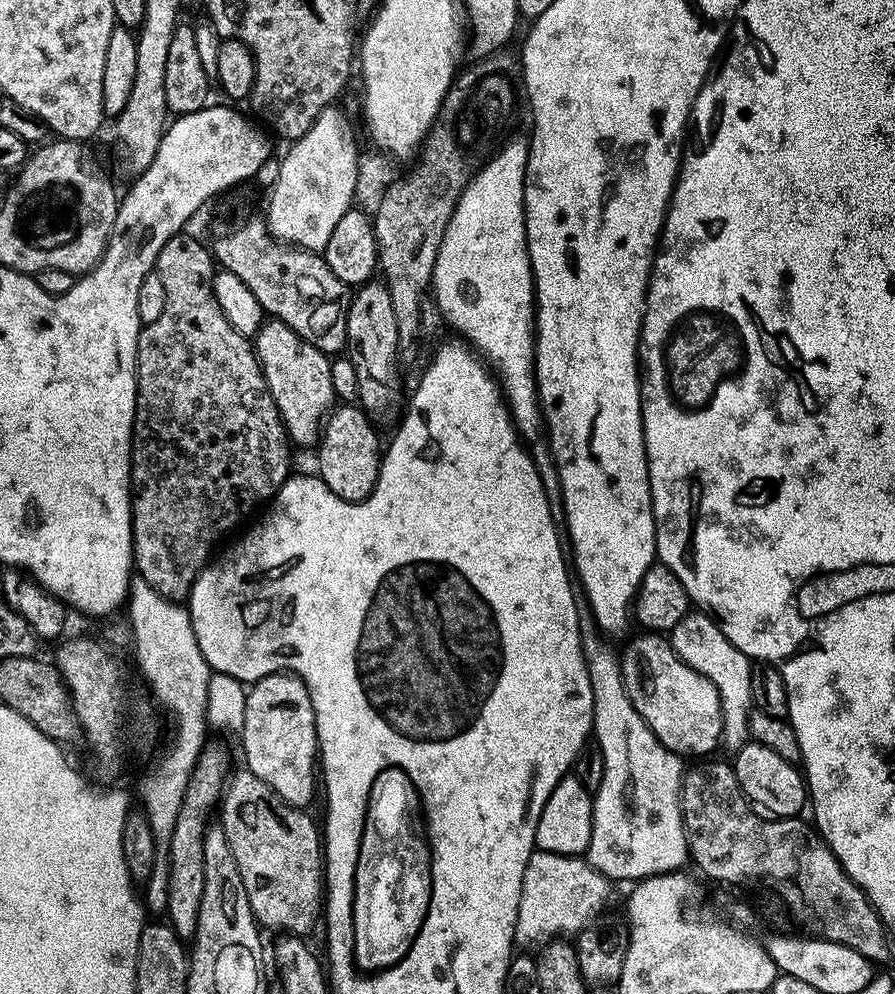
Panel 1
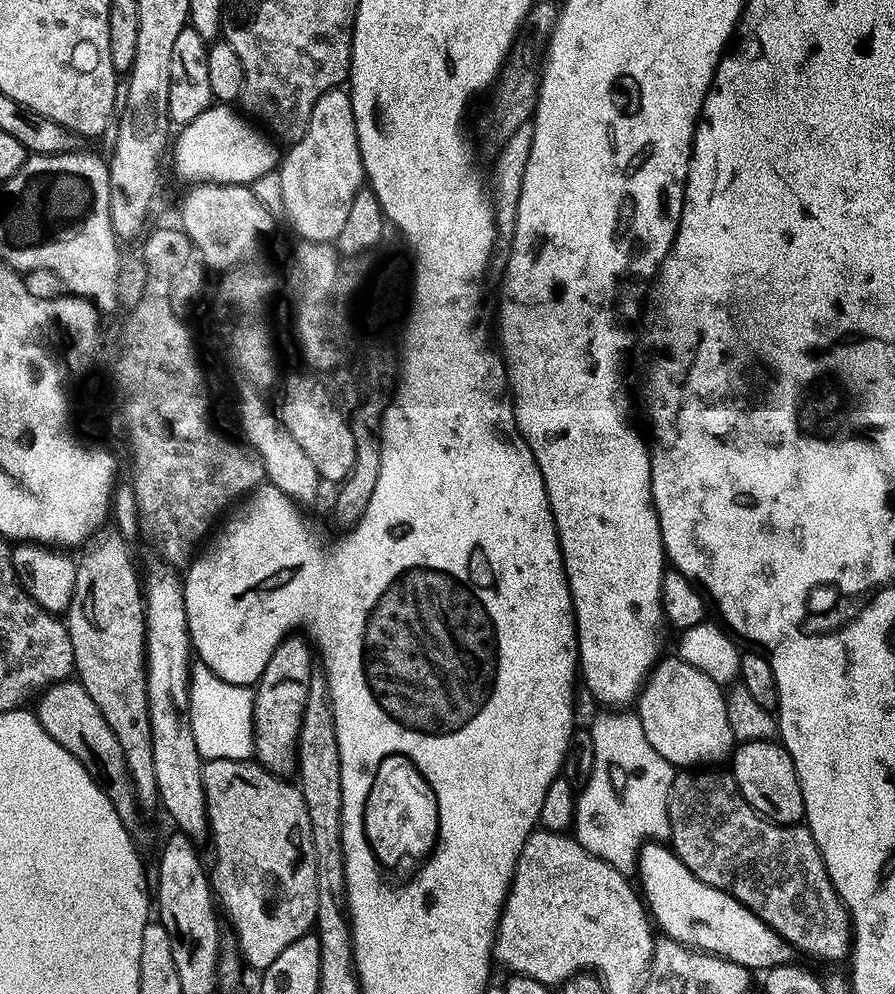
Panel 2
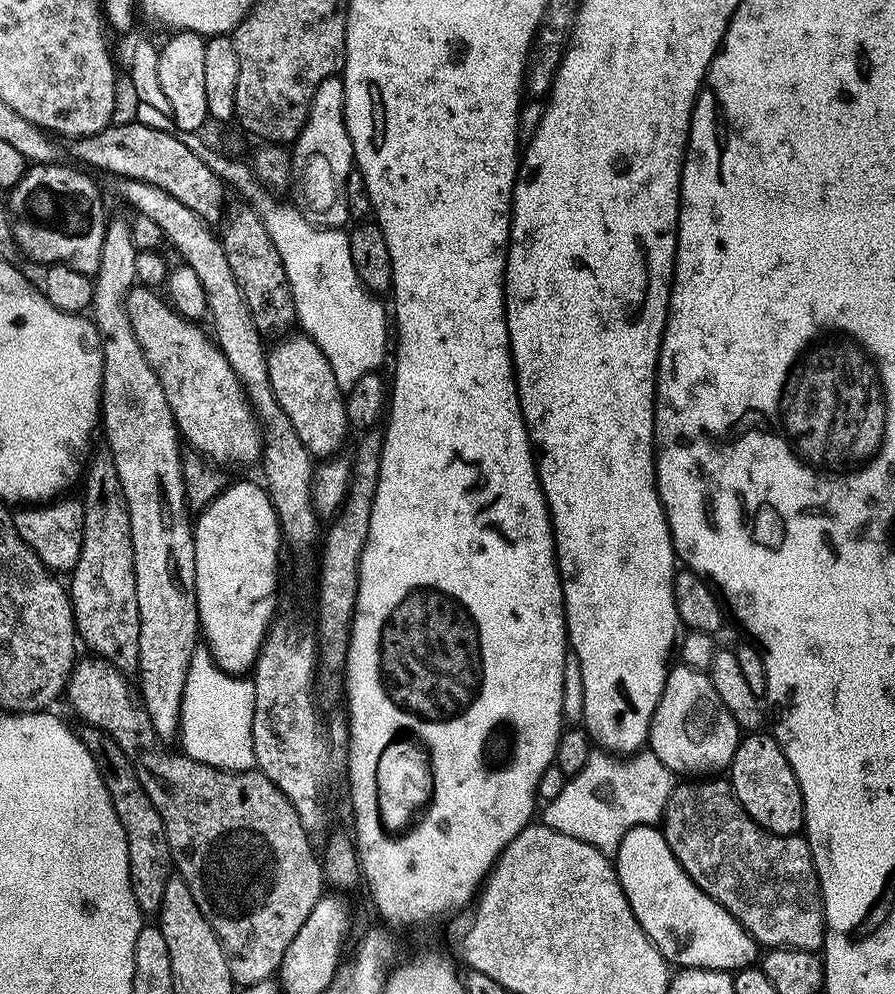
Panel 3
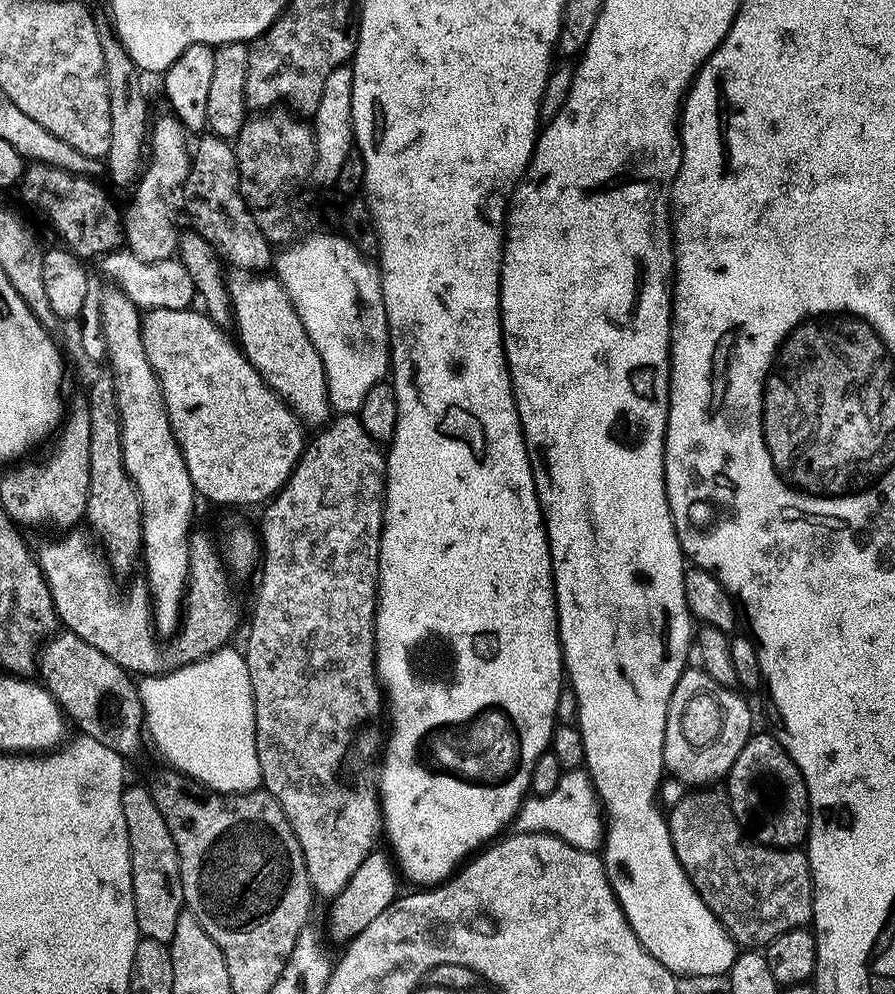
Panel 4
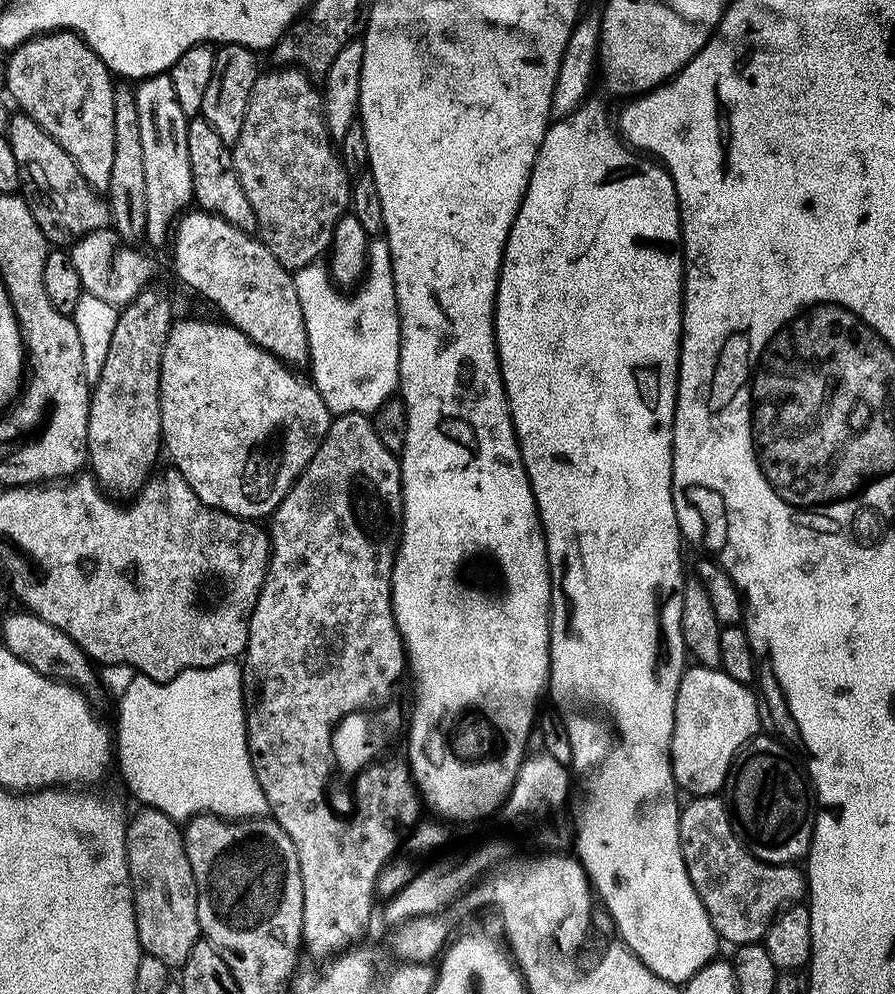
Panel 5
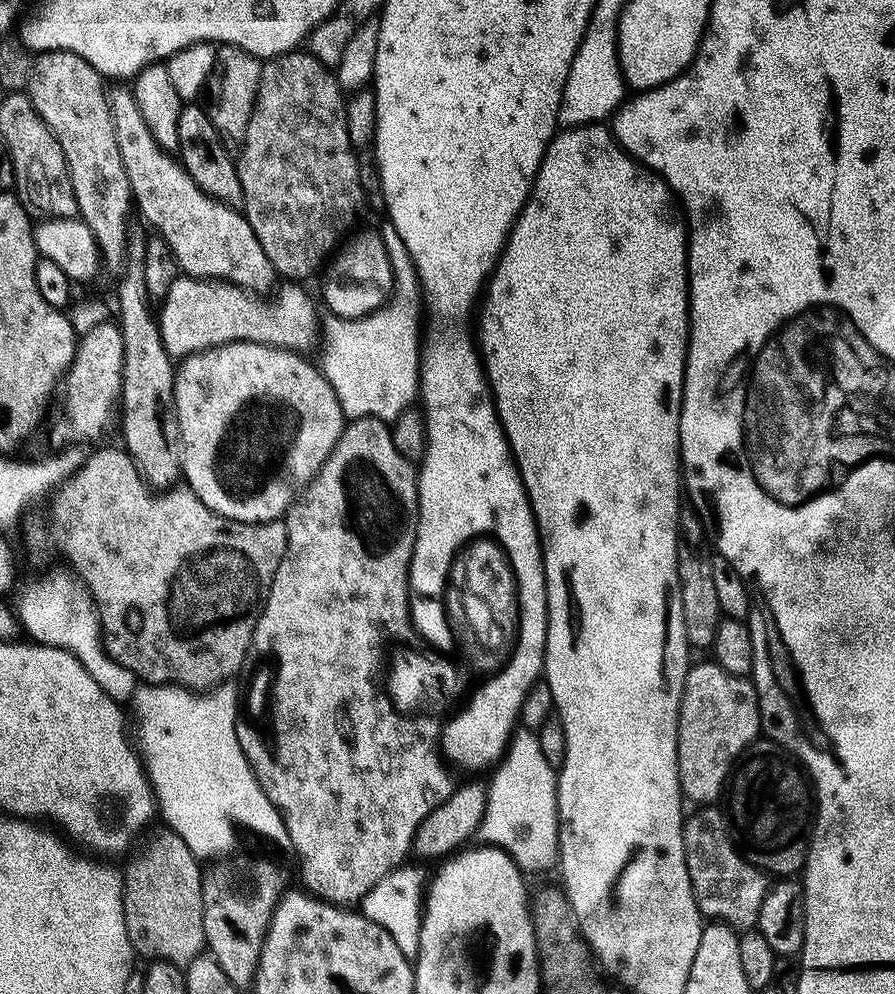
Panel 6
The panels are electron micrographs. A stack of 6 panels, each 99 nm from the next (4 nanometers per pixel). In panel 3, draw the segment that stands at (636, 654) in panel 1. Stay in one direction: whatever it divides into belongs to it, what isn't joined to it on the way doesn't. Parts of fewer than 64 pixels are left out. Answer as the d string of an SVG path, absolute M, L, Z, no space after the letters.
M680 662L669 667L666 686L662 690L662 698L656 707L656 713L652 719L652 726L648 730L647 747L664 763L674 774L682 775L684 778L708 778L731 765L734 758L734 750L740 745L742 730L734 722L730 710L722 706L718 698L718 690L714 690L712 679L708 677L707 671L699 668L690 668L687 664Z

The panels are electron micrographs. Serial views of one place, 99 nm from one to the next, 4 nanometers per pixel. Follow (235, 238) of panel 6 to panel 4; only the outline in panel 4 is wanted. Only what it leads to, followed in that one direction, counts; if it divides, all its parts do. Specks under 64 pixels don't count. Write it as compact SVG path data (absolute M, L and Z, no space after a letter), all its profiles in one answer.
M232 268L227 282L234 326L240 330L238 343L244 357L252 363L254 370L258 370L272 391L285 400L301 424L312 430L325 427L334 412L328 397L326 370L288 292L275 275L247 272L241 268Z

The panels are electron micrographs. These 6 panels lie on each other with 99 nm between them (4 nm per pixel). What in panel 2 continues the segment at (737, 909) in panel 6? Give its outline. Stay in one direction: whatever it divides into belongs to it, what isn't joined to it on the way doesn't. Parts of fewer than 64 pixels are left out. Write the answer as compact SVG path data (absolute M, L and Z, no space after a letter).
M680 770L673 775L668 799L670 847L702 882L730 894L793 949L820 960L840 960L852 951L848 908L834 890L826 862L803 823L773 824L758 815L738 790L731 771Z

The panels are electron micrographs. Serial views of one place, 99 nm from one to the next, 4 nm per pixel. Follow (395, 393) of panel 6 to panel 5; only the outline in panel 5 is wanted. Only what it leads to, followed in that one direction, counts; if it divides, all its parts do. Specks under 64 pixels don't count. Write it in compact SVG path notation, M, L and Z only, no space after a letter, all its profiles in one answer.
M376 238L369 243L366 275L351 294L345 294L337 288L332 282L329 269L322 265L320 262L307 264L294 272L298 298L302 302L302 318L306 322L308 364L312 368L311 382L318 394L322 394L322 402L326 402L329 412L375 414L394 396L400 383L400 315L394 294L390 246L384 238Z

